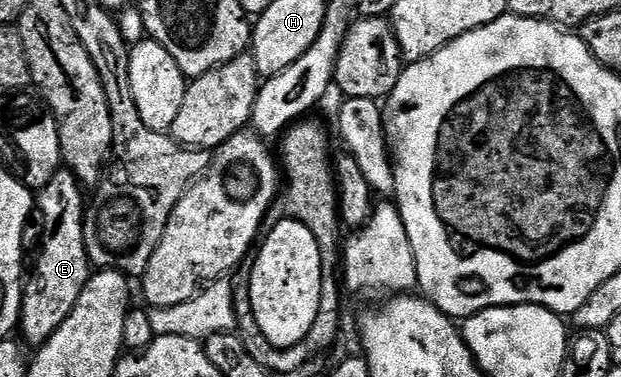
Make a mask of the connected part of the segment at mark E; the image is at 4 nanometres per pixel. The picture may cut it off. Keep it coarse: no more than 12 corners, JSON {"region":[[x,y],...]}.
{"region":[[72,171],[40,188],[45,244],[19,331],[40,347],[91,274],[87,199]]}

